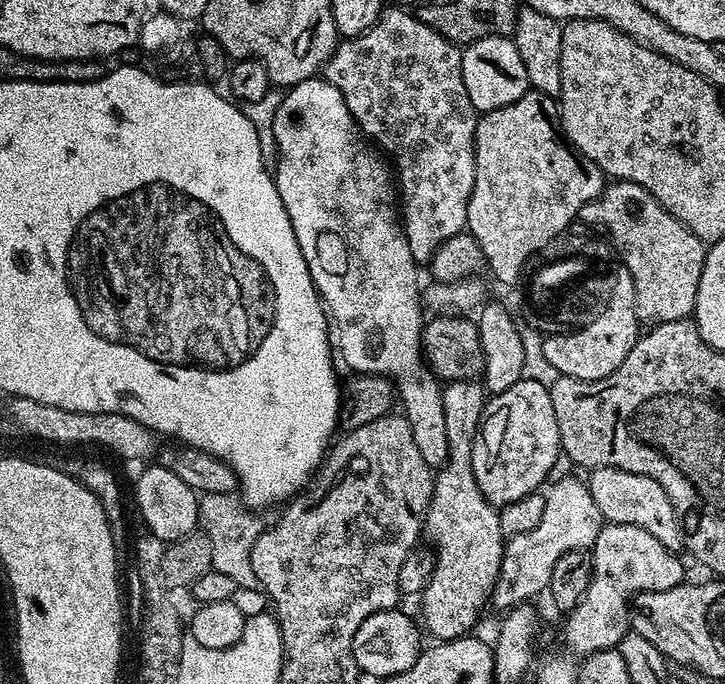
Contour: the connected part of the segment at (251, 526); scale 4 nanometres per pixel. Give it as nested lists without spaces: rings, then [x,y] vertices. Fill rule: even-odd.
[[[237,493],[210,494],[199,497],[199,529],[210,541],[212,569],[234,580],[241,589],[257,587],[256,575],[250,566],[250,551],[264,532],[266,520],[259,511],[250,509]]]

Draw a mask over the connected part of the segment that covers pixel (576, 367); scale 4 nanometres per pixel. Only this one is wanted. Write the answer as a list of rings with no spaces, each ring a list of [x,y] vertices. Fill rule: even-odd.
[[[620,266],[620,285],[616,287],[616,296],[612,299],[612,308],[588,328],[588,332],[580,332],[580,336],[567,336],[567,338],[554,338],[551,334],[543,337],[543,346],[546,362],[550,362],[561,376],[578,378],[579,380],[601,380],[622,362],[626,362],[626,354],[642,332],[642,322],[636,316],[636,295],[634,294],[634,278],[630,270]]]

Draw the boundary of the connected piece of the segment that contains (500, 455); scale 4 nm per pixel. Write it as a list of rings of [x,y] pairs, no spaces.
[[[519,380],[510,386],[510,390],[502,390],[487,397],[484,413],[474,438],[474,478],[478,482],[478,490],[492,504],[503,506],[510,502],[518,502],[518,498],[526,498],[531,492],[541,487],[547,476],[553,475],[555,460],[562,454],[560,435],[558,434],[558,418],[554,418],[554,402],[550,402],[549,387],[541,382]]]

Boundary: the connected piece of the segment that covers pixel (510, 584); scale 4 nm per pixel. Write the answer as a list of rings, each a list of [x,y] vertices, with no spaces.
[[[575,475],[559,477],[555,482],[556,485],[552,489],[547,489],[544,501],[546,502],[546,510],[542,514],[542,522],[538,522],[538,526],[532,532],[526,534],[518,534],[517,536],[507,537],[504,545],[504,557],[500,563],[500,579],[496,585],[496,589],[492,592],[490,601],[491,607],[494,609],[509,610],[518,604],[531,601],[534,597],[543,593],[550,582],[550,574],[554,570],[554,562],[558,562],[558,558],[562,558],[562,554],[566,554],[570,550],[578,550],[579,548],[591,549],[592,543],[598,538],[602,527],[602,517],[598,506],[594,506],[594,498],[590,498],[590,490],[587,483],[583,479],[575,480]]]

